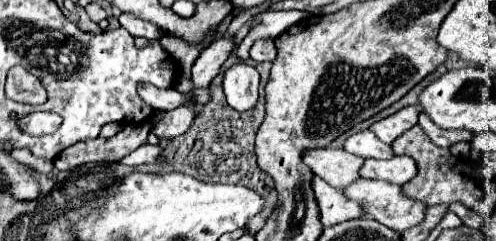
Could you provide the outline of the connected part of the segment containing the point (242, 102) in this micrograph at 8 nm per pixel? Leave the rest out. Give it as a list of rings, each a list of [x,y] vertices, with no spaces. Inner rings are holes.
[[[234,63],[224,71],[224,93],[228,99],[228,105],[236,111],[246,111],[256,105],[258,99],[258,83],[260,75],[258,71],[248,63]]]

